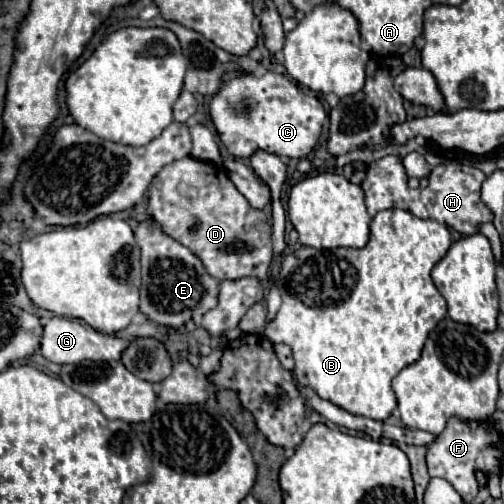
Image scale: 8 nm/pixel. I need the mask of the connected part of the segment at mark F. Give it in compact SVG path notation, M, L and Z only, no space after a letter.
M451 418L439 438L427 446L427 468L431 476L445 478L461 494L463 500L471 502L477 496L475 470L483 470L487 476L501 468L501 446L503 438L491 430L487 422L459 422Z

